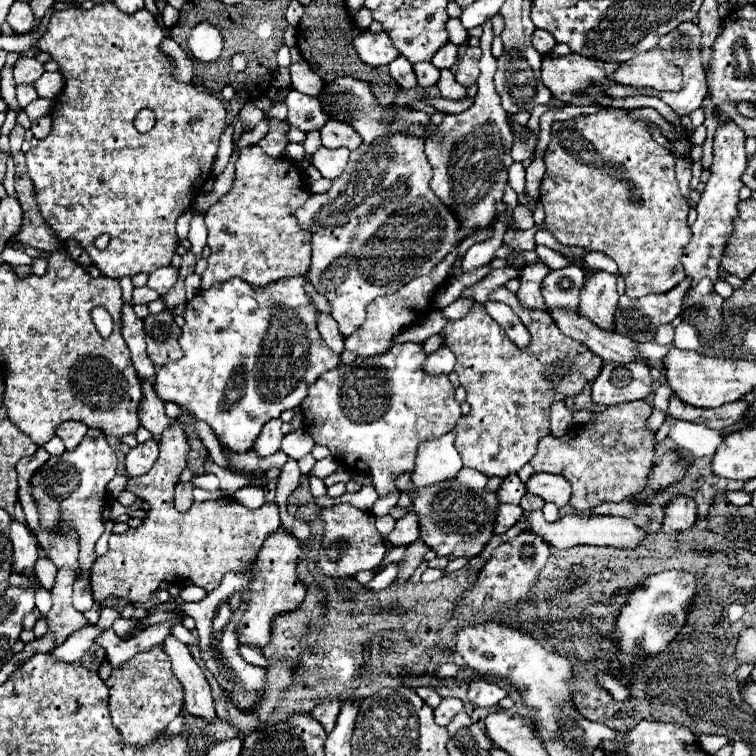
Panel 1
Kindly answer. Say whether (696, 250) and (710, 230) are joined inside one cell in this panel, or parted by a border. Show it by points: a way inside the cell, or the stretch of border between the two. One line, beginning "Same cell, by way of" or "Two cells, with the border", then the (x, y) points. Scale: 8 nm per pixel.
Same cell, by way of (703, 241)

